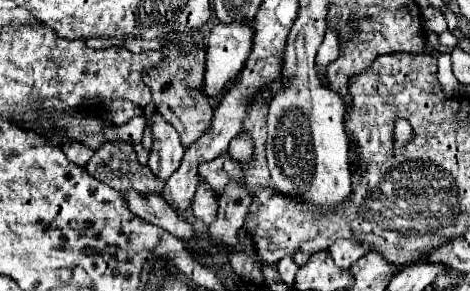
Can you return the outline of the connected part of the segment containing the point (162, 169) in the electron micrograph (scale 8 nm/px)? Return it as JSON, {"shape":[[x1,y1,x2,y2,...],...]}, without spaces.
{"shape":[[159,114,153,118,153,150,149,152,149,168,155,176,159,176,161,182,165,182,181,164,185,148,179,142,177,130,165,120,161,120]]}

